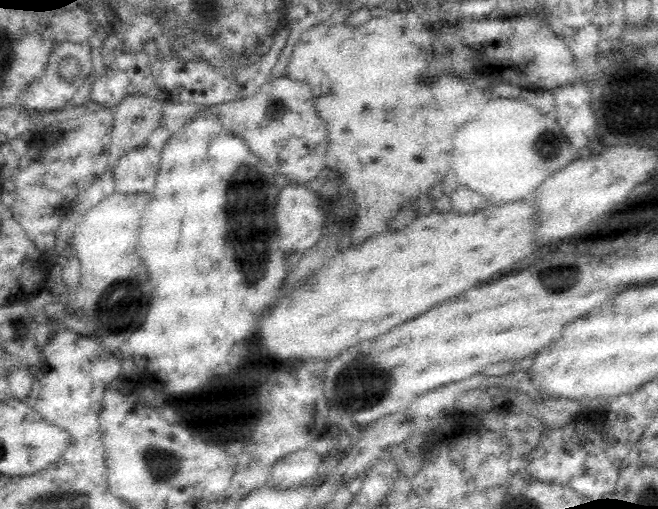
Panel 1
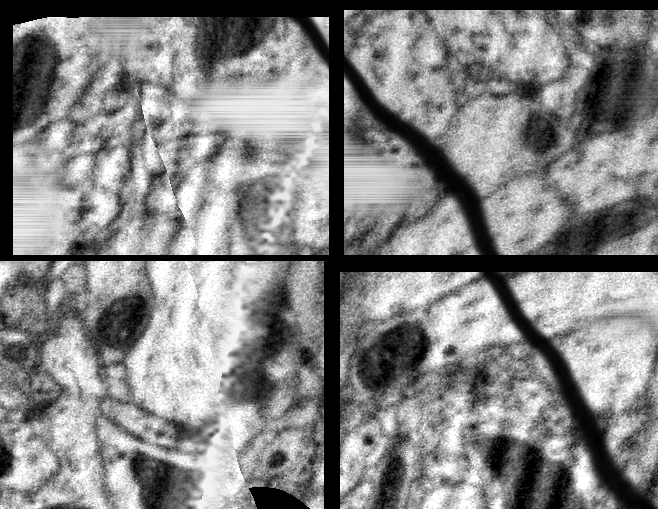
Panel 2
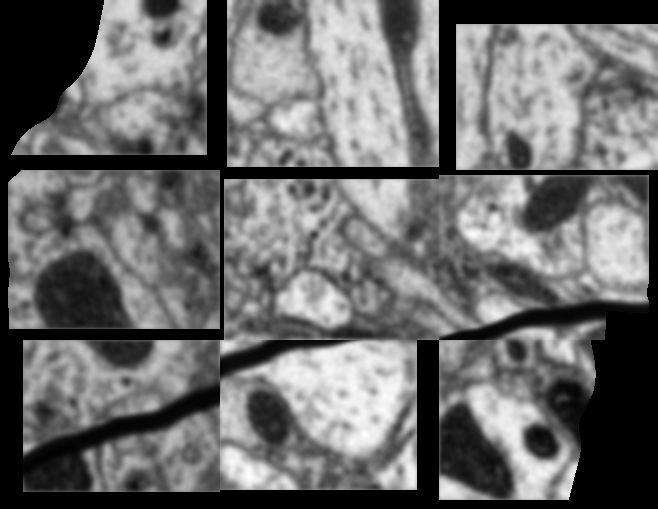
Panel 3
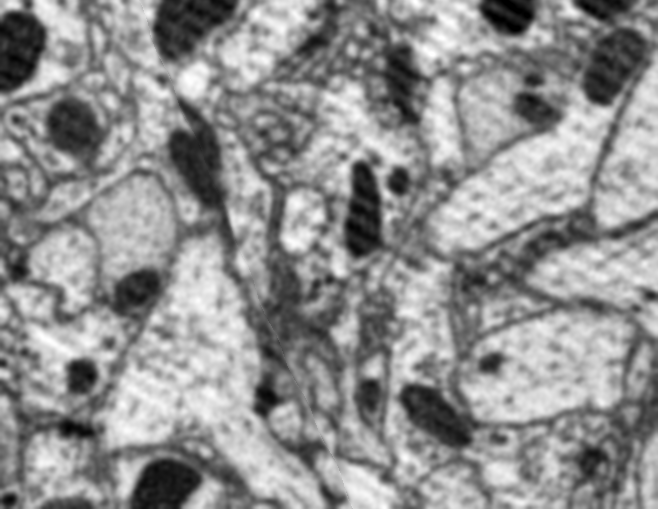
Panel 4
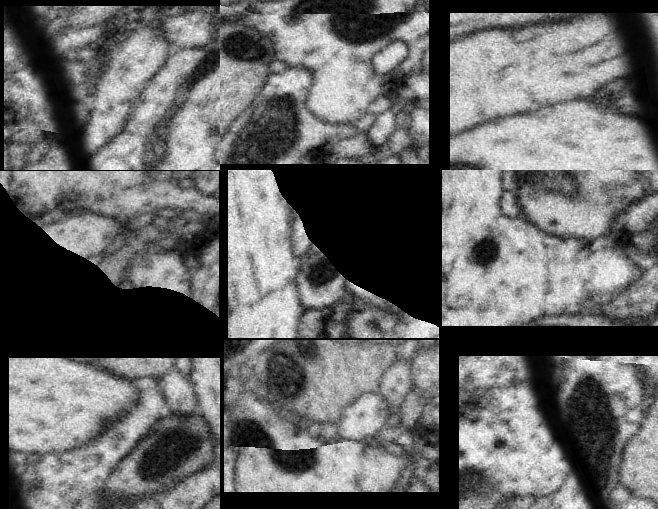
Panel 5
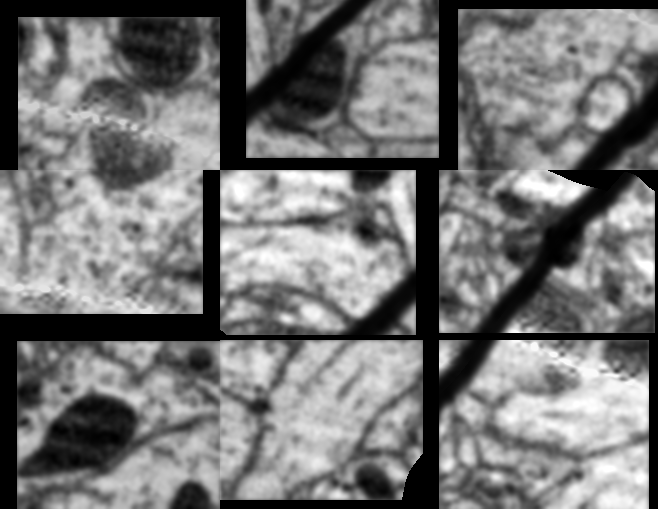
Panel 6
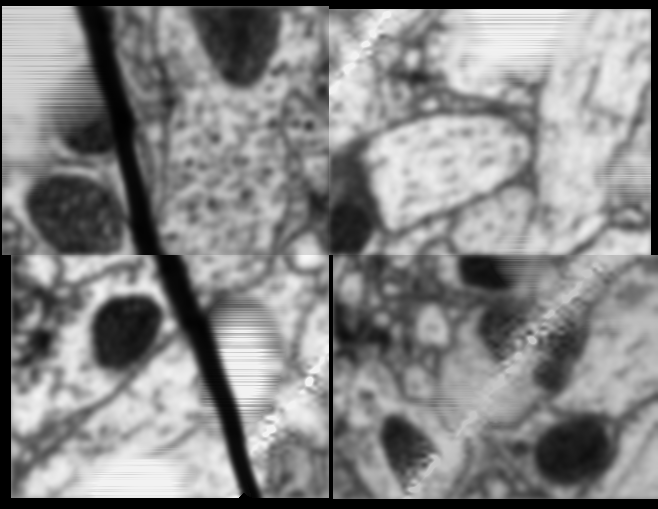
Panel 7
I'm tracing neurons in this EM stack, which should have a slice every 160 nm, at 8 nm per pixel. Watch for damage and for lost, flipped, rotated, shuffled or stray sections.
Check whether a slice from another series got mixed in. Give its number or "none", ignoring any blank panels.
none

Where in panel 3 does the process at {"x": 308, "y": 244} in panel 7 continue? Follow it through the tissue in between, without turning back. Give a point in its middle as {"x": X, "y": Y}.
{"x": 312, "y": 297}

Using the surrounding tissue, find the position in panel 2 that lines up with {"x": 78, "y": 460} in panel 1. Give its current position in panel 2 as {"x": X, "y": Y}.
{"x": 81, "y": 485}

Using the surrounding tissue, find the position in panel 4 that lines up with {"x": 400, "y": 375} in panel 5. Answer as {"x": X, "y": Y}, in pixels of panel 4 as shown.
{"x": 447, "y": 152}

